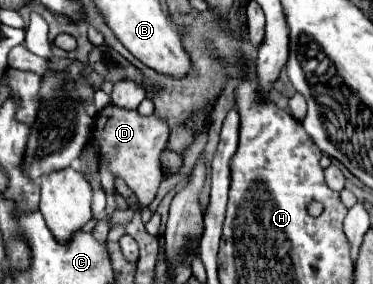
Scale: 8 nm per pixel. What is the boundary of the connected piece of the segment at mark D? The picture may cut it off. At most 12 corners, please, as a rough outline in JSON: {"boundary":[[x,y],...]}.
{"boundary":[[114,105],[94,115],[88,171],[102,163],[144,207],[162,181],[168,123]]}

